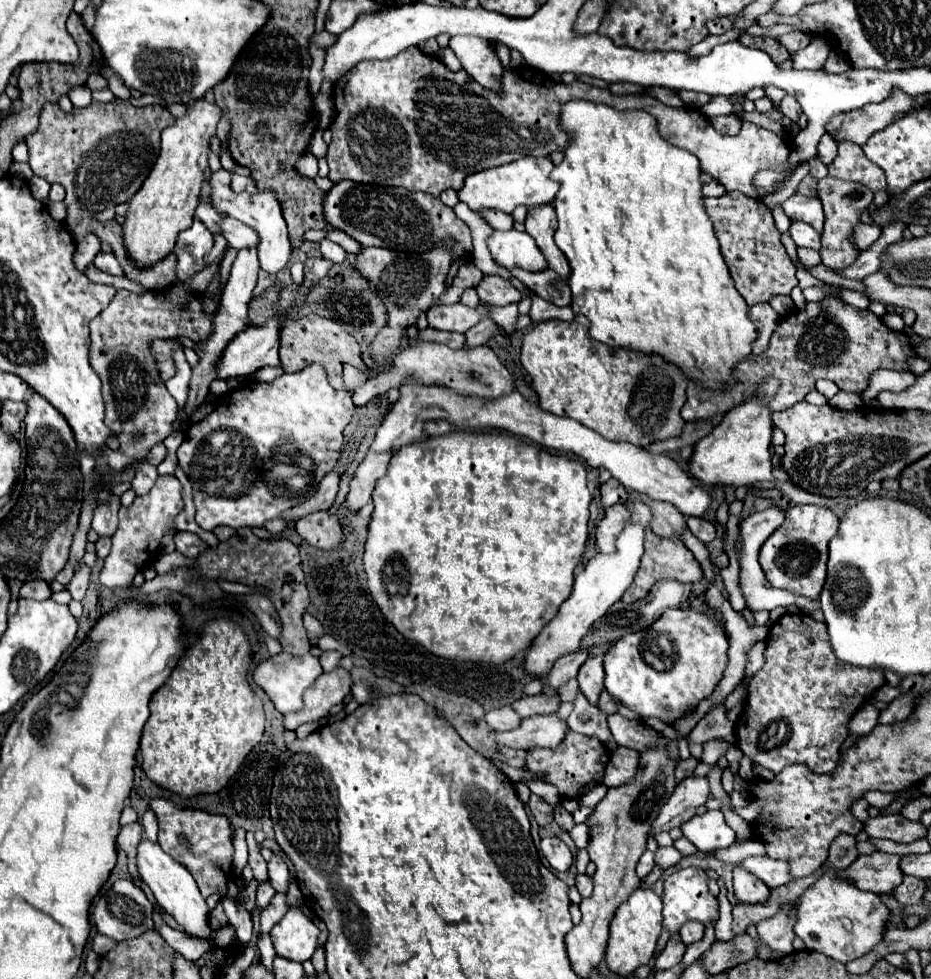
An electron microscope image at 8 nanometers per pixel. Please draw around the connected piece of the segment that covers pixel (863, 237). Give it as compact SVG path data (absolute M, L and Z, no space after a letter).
M859 222L855 226L855 243L860 251L864 251L867 247L871 247L881 235L881 227L877 225L865 225Z

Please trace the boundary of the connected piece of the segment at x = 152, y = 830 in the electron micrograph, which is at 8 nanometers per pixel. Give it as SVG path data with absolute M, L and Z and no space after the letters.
M147 809L143 815L141 815L141 823L145 827L145 837L151 837L151 839L157 839L157 817L151 809Z

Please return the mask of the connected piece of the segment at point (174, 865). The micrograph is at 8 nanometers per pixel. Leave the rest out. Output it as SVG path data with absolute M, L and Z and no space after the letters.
M141 839L137 845L137 869L141 875L141 881L153 891L157 903L165 909L165 913L173 915L179 925L183 925L185 933L191 937L209 937L211 929L207 925L207 903L201 897L197 883L193 875L187 871L187 867L179 865L171 855L167 855L159 843L153 843L149 839Z

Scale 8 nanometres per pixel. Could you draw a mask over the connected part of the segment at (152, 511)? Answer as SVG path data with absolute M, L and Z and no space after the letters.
M159 475L153 489L147 495L135 497L129 507L119 509L119 527L115 531L111 553L105 557L105 565L99 573L99 581L109 587L129 587L133 577L153 563L155 555L161 551L161 539L165 533L175 533L175 517L183 511L181 483L175 475Z

